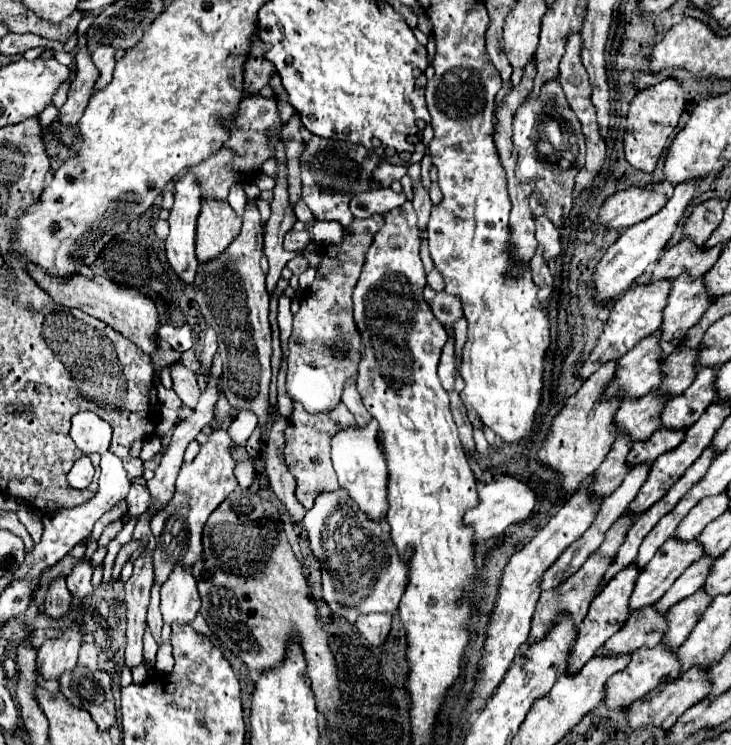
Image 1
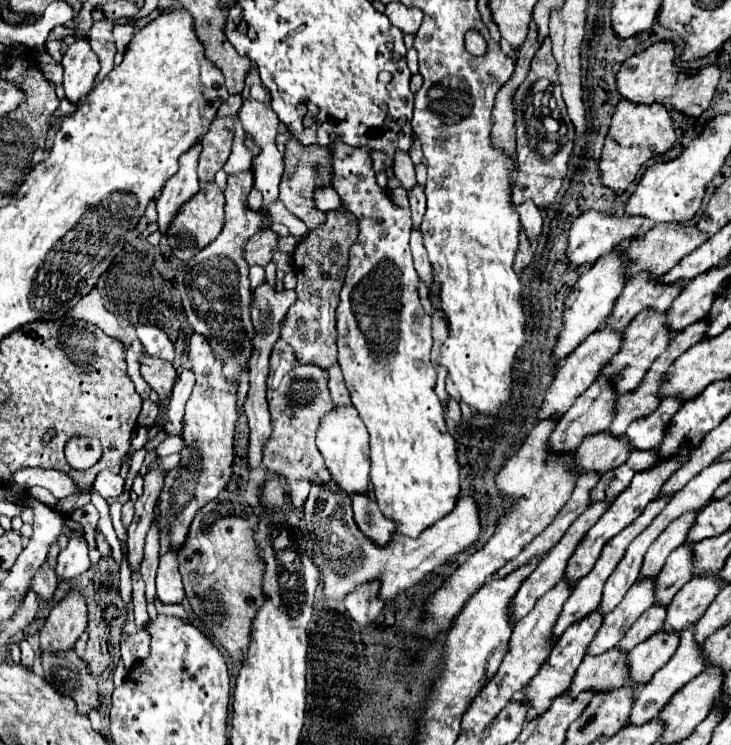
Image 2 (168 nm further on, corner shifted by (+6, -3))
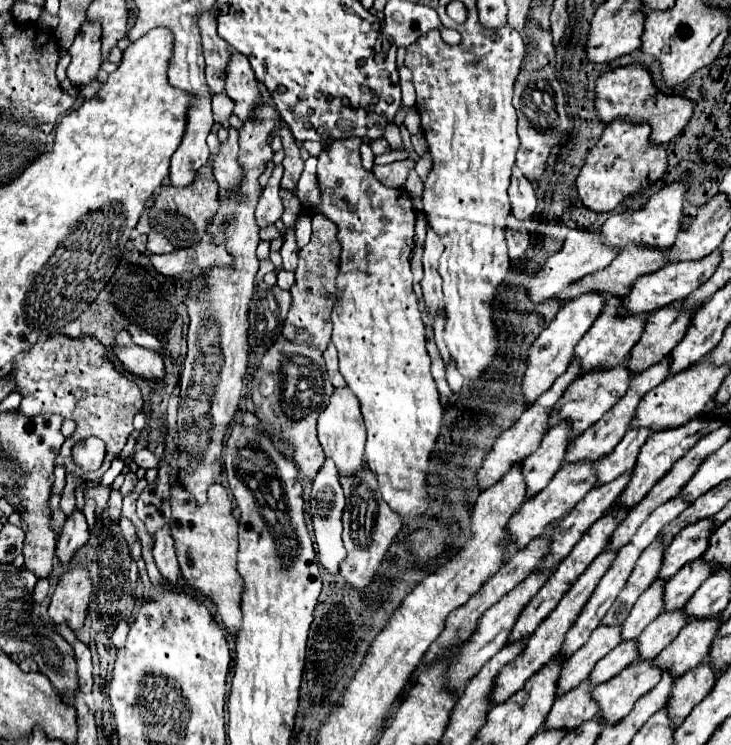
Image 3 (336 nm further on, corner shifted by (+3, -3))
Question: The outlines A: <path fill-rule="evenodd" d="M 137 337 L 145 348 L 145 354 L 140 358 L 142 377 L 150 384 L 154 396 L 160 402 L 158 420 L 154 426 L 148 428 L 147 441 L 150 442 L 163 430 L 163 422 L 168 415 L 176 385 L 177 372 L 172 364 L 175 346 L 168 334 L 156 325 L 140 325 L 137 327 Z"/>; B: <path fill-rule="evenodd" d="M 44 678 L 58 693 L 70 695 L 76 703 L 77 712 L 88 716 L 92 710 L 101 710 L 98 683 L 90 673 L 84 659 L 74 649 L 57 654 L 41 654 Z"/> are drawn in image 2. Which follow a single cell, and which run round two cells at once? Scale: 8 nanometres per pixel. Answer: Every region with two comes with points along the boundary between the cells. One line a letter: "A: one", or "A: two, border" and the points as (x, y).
A: two, border (145, 353), (166, 359), (171, 363)
B: one

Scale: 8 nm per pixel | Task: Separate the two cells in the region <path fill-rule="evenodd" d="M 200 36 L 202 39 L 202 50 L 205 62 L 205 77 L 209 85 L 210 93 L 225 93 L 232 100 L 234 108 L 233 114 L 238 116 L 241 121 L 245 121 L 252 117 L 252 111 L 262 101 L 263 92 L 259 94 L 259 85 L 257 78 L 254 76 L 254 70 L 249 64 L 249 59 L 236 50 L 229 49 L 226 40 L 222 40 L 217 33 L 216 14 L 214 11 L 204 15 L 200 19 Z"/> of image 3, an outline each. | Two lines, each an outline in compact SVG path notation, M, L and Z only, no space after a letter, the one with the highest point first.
M214 11L200 19L200 36L205 62L205 77L210 93L220 94L225 91L224 69L229 61L230 49L226 40L217 33L216 14Z
M230 49L229 61L225 69L225 95L232 100L233 114L241 121L252 117L252 111L262 101L263 92L259 94L259 85L249 59L236 50Z

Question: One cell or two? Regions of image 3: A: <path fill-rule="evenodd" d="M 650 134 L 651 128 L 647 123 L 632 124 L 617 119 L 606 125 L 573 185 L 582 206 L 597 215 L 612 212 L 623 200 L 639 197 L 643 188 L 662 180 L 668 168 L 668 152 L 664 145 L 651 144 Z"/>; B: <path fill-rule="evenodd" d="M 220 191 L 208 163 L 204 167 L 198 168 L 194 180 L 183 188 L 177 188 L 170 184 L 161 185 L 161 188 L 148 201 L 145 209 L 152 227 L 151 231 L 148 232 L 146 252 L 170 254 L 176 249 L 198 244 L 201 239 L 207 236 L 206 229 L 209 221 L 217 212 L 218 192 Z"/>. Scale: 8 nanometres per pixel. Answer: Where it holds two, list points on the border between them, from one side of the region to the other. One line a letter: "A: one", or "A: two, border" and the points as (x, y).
A: one
B: two, border (152, 228), (155, 227), (176, 248)

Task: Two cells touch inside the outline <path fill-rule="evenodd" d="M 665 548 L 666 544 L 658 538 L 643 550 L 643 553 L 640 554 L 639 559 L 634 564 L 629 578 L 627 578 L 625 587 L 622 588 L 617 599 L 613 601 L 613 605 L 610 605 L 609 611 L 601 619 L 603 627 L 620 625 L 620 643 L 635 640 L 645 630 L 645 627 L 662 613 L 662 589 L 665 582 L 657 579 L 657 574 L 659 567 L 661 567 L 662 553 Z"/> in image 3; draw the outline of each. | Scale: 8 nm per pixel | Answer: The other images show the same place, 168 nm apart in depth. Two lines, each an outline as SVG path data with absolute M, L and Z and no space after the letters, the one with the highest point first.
M658 538L643 550L634 564L629 578L627 578L625 587L622 588L617 599L613 601L613 605L610 605L609 611L601 619L603 627L623 624L641 593L645 592L651 583L657 579L658 569L662 563L662 553L665 548L666 544Z
M656 579L645 592L641 593L633 608L630 609L629 615L626 616L626 620L620 624L620 643L635 640L645 630L645 627L662 613L662 589L664 586L665 582Z

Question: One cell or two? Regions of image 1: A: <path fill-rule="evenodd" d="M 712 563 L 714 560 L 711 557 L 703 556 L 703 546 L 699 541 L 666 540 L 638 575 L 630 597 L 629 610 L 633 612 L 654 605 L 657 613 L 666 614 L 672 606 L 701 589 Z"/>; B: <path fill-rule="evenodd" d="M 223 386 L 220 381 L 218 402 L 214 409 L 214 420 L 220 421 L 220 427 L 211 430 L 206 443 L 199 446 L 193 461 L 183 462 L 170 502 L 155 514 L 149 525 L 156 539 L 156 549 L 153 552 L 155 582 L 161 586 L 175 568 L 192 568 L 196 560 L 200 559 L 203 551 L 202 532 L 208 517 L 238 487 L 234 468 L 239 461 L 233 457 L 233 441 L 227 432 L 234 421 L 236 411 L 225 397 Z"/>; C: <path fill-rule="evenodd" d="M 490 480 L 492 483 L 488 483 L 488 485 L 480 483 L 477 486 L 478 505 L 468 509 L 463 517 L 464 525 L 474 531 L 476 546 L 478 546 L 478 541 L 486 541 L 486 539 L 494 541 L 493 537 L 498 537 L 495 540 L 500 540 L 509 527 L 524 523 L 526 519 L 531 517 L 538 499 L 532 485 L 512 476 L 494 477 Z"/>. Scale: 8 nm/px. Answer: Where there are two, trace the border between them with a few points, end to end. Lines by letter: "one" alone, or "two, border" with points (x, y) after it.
A: two, border (702, 556), (695, 560), (653, 604)
B: one
C: one

